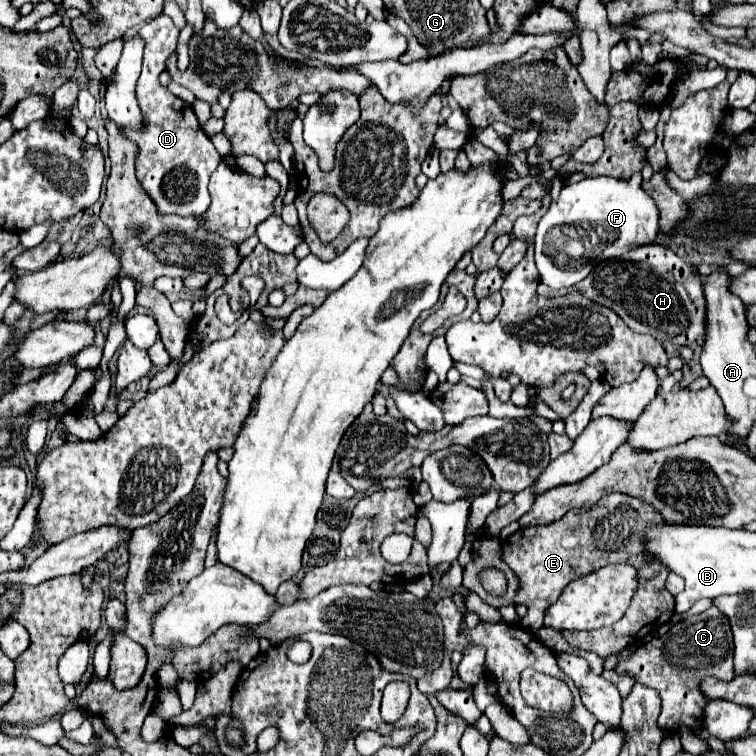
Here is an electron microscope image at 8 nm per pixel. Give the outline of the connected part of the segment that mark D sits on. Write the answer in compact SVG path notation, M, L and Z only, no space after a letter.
M167 15L145 23L137 33L145 43L143 55L143 71L137 81L137 101L149 127L142 132L120 127L124 137L131 139L139 147L137 155L137 179L139 185L147 191L153 199L157 211L161 215L203 215L209 209L209 191L207 183L215 167L221 163L221 155L215 151L211 139L201 129L191 105L183 103L179 97L169 93L161 83L159 77L165 71L165 61L177 49L179 31L175 29L173 21Z

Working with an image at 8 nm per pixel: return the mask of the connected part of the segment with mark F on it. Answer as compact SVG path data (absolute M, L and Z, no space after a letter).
M641 172L629 181L615 177L585 177L565 185L535 235L535 263L540 281L552 289L570 288L583 281L595 263L621 257L635 247L651 245L659 235L659 207L643 191Z

